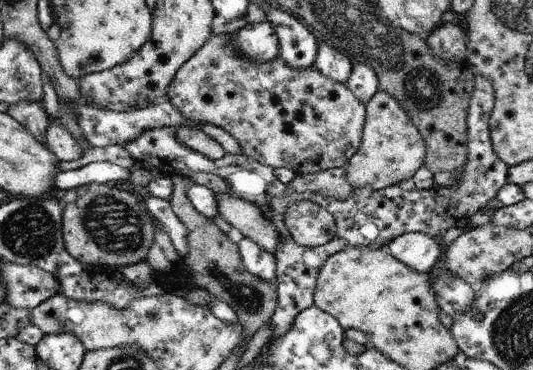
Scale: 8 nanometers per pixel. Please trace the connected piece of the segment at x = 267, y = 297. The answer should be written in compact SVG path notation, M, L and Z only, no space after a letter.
M176 170L170 179L173 183L173 195L168 201L171 204L173 213L177 215L177 219L187 229L189 251L184 258L185 270L192 273L192 277L199 288L204 288L212 296L222 299L235 311L238 321L243 327L243 331L245 331L243 343L247 345L247 342L255 335L259 327L269 324L271 315L277 309L276 285L273 282L269 283L265 279L255 277L251 271L245 269L238 244L233 242L227 233L219 229L213 221L209 221L195 209L193 203L189 201L189 195L187 195L189 191L187 189L195 187L197 183L184 176L180 170Z

